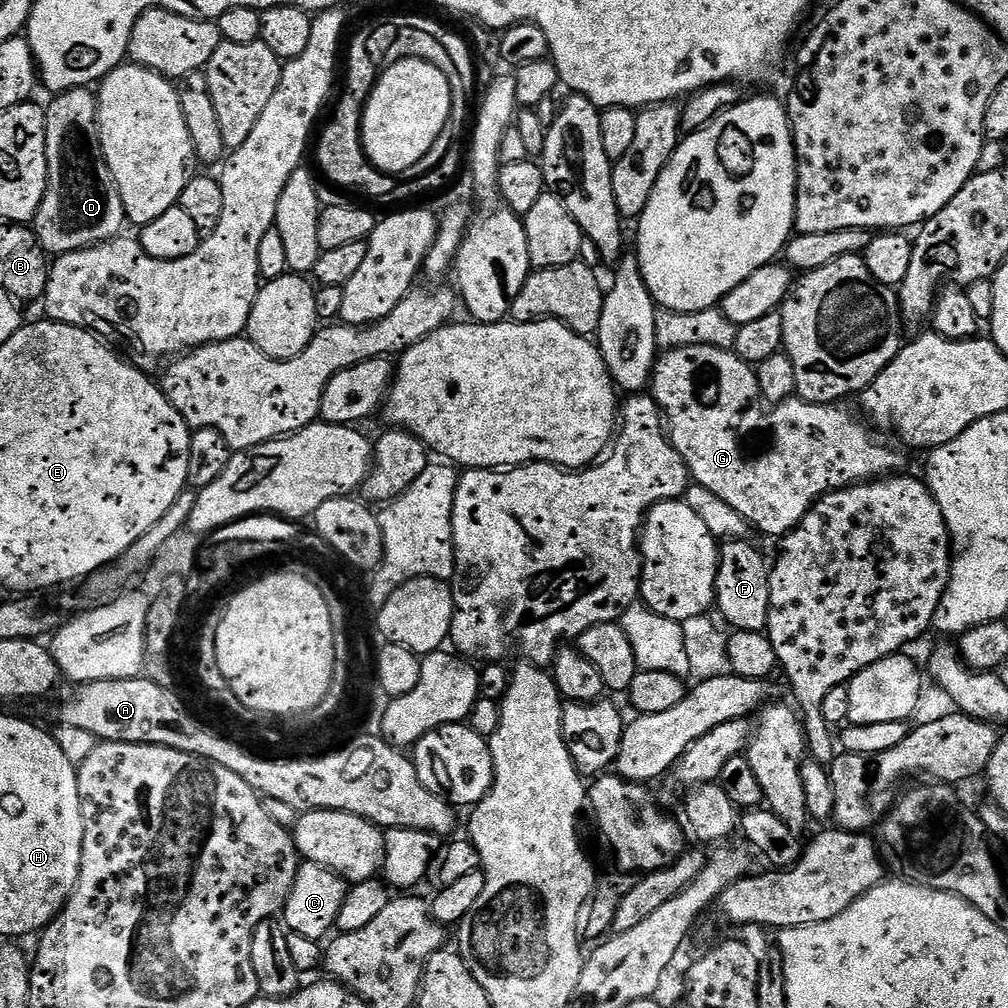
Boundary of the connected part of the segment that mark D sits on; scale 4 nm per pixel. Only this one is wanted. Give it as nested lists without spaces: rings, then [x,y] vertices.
[[[91,87],[87,88],[69,88],[61,91],[59,94],[53,95],[49,104],[46,104],[44,113],[44,121],[46,122],[46,158],[48,159],[48,185],[46,186],[46,194],[40,203],[40,209],[36,212],[34,227],[36,229],[36,237],[40,240],[45,252],[55,254],[56,256],[64,256],[68,252],[77,252],[83,248],[90,248],[93,244],[102,244],[105,240],[114,240],[121,235],[120,232],[126,228],[126,217],[124,207],[122,206],[122,194],[118,194],[118,186],[114,182],[114,174],[110,174],[110,166],[104,157],[104,151],[100,145],[100,128],[96,124],[96,97],[97,93]]]

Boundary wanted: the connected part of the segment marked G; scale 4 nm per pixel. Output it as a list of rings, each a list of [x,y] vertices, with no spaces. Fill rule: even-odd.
[[[686,346],[664,352],[652,372],[650,395],[664,413],[668,439],[682,454],[689,477],[734,506],[755,531],[757,528],[775,538],[791,532],[827,492],[875,481],[885,475],[884,468],[896,464],[895,454],[888,448],[880,452],[875,438],[868,433],[869,425],[855,420],[844,406],[811,404],[799,398],[769,404],[758,386],[755,367],[726,348]]]

